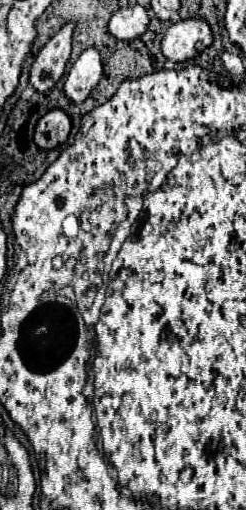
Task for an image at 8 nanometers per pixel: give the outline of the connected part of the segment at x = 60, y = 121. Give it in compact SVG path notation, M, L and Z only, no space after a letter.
M50 110L44 114L34 132L34 142L42 150L52 150L68 140L68 134L72 130L72 118L64 110Z

